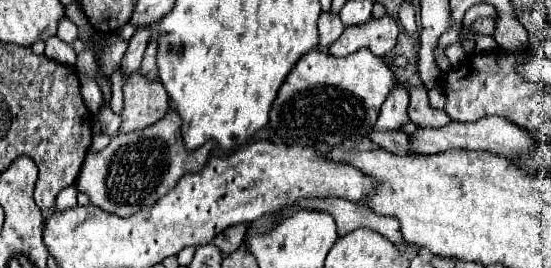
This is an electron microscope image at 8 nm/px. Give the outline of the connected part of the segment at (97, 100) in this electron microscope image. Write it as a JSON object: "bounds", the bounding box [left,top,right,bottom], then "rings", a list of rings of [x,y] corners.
{"bounds":[79,74,103,114],"rings":[[[79,74],[79,78],[81,78],[81,90],[83,90],[83,100],[87,102],[87,108],[95,114],[99,108],[101,108],[101,102],[103,102],[103,94],[101,94],[101,90],[99,90],[99,86],[95,84],[95,82],[91,82],[91,78],[83,78],[81,74]]]}

